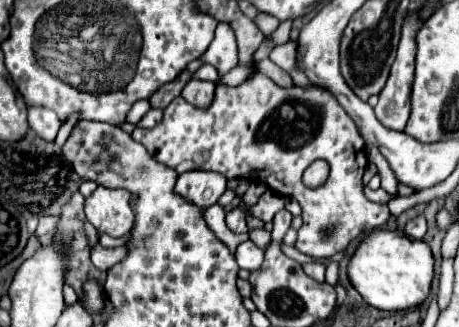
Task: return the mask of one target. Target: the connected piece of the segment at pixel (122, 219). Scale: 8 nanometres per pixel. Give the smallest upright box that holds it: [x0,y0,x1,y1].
[86,186,134,238]

